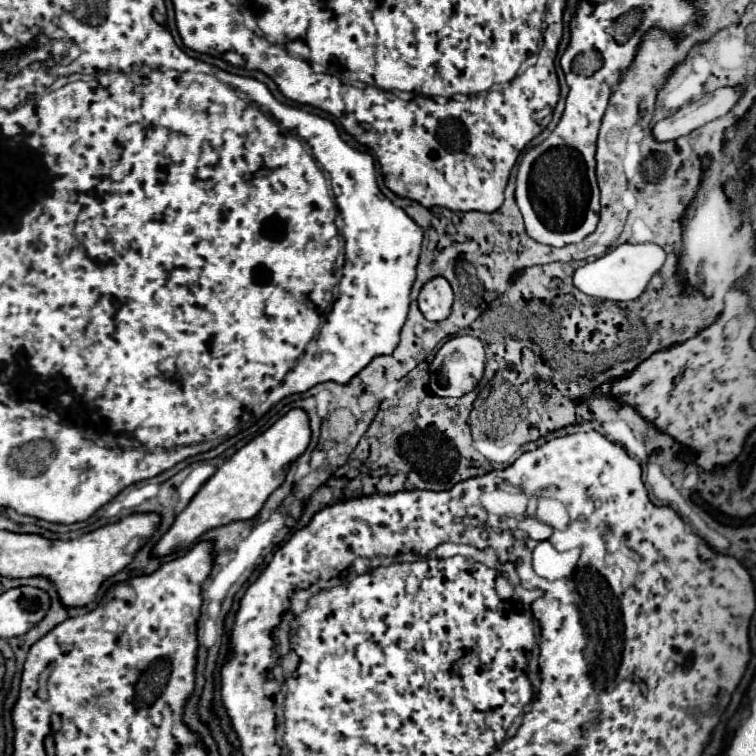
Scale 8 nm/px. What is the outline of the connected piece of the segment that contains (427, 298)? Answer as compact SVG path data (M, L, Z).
M442 277L428 281L418 295L418 307L428 321L446 319L450 315L452 301L454 301L454 295L452 295L450 283L446 283L446 279Z

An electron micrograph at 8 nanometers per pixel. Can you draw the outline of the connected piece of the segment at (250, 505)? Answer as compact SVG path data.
M302 409L288 411L278 423L274 423L266 433L252 439L246 447L236 451L216 473L202 485L202 489L192 497L188 507L176 517L172 527L160 537L152 549L152 557L164 557L174 551L190 547L202 533L234 523L248 521L258 515L268 495L284 483L290 463L300 457L310 443L308 415Z

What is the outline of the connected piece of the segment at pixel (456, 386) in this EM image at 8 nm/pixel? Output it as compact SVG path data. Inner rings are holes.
M452 337L448 339L440 351L436 353L434 361L430 363L430 391L438 397L462 397L470 393L484 375L484 345L476 337Z

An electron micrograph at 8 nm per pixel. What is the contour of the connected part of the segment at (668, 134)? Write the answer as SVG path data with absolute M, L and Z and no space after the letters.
M724 87L724 89L716 89L708 95L704 95L700 101L684 105L674 115L658 121L652 127L654 139L660 143L674 141L682 135L692 133L694 129L702 127L704 123L726 115L736 105L742 91L744 91L744 87Z

